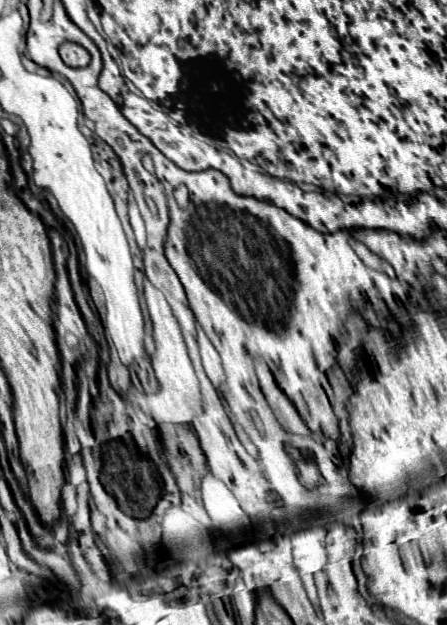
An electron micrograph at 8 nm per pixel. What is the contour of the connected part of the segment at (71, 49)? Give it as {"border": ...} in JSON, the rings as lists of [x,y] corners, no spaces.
{"border":[[[63,42],[63,46],[59,46],[59,54],[61,54],[63,62],[67,66],[73,66],[73,68],[87,66],[89,60],[91,60],[91,56],[87,54],[87,50],[83,46],[75,44],[75,42]]]}

